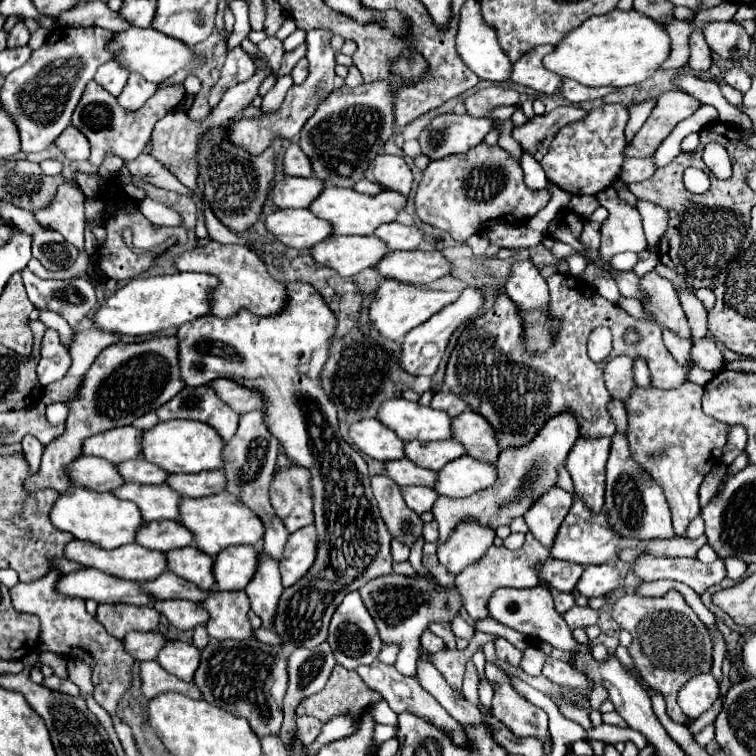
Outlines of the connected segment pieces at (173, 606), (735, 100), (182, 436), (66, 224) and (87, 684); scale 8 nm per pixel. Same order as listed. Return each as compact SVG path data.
M157 600L155 610L165 614L167 620L179 630L193 630L207 622L207 610L189 600Z
M727 84L721 86L721 92L723 92L723 98L725 98L727 102L731 102L731 104L737 106L737 108L741 108L741 104L743 104L743 100L741 100L741 92L737 92L735 88L731 88L731 86L727 86Z
M169 420L159 422L143 434L143 458L161 466L163 470L175 472L203 472L223 468L223 440L209 424L199 424L195 420Z
M63 184L57 188L55 200L49 208L37 210L35 218L39 224L59 230L79 252L83 252L83 232L85 232L85 216L83 216L85 194L71 186Z
M69 660L67 664L69 670L69 680L75 682L81 690L81 696L91 696L93 694L93 684L91 684L91 668L79 660Z

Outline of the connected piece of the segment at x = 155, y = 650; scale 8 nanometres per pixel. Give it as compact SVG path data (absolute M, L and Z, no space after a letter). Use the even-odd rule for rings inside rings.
M131 632L123 638L125 642L125 650L135 656L135 660L143 662L143 660L155 660L155 656L159 654L159 648L163 648L167 642L171 642L171 638L167 634L161 632Z

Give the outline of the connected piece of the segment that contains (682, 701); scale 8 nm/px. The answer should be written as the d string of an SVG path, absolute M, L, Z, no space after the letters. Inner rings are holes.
M705 672L705 674L693 676L687 684L683 684L683 688L679 690L677 702L685 712L685 716L699 718L705 710L711 708L711 704L717 698L717 692L719 692L717 680L709 672Z

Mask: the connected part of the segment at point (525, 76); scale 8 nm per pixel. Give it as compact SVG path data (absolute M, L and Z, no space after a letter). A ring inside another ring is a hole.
M537 46L525 56L521 56L521 60L513 64L511 80L523 86L529 86L537 92L543 92L547 96L559 94L559 84L563 84L563 78L543 68L543 56L547 52L551 52L551 46Z

